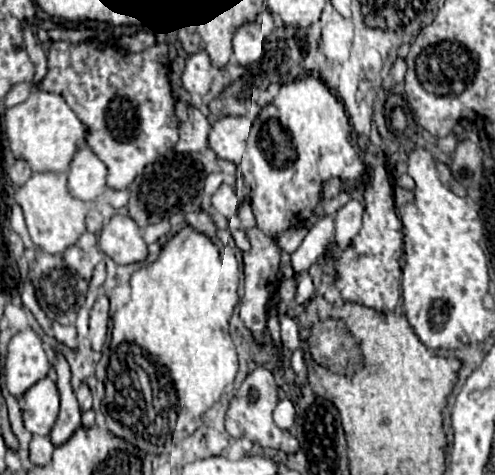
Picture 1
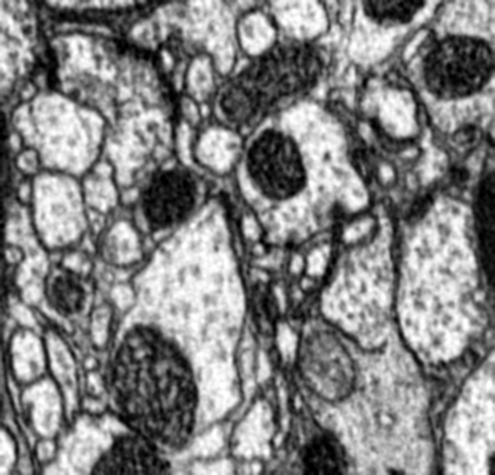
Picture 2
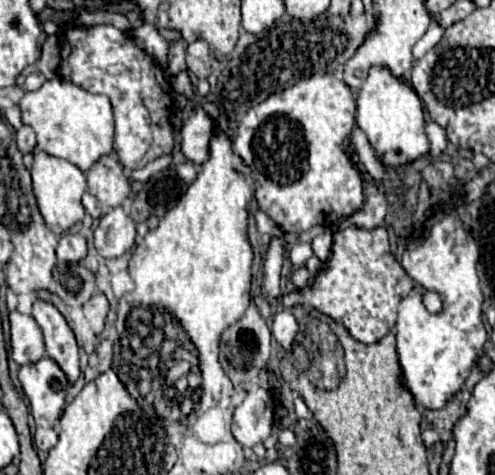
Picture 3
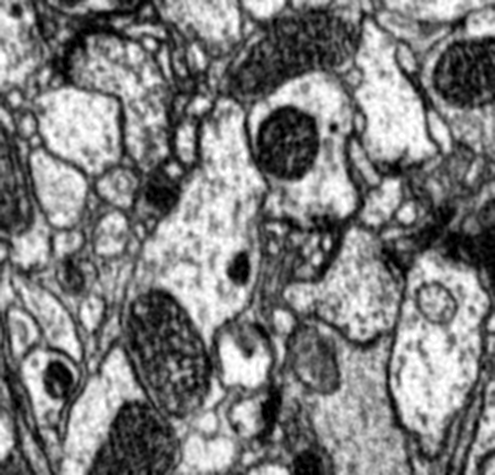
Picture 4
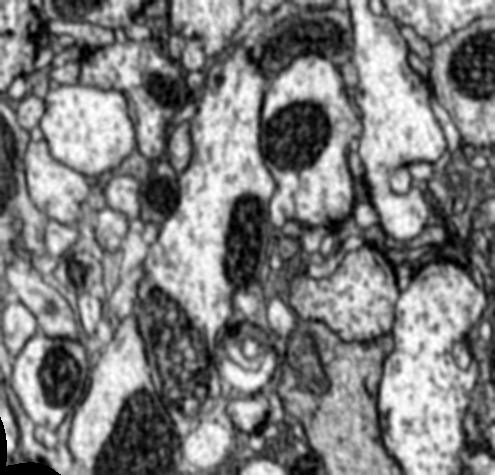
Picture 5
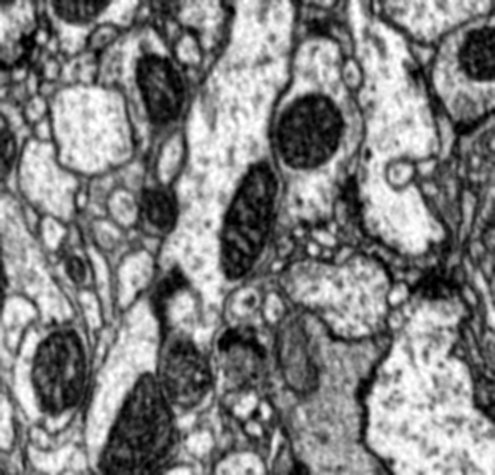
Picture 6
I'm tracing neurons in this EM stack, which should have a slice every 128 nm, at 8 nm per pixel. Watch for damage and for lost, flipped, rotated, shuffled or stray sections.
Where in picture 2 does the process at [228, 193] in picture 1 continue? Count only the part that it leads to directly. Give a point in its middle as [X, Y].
[250, 229]

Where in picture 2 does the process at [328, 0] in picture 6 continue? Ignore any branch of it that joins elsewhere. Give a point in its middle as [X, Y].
[301, 18]

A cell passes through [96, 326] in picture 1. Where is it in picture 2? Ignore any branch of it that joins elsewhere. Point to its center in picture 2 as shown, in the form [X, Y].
[101, 316]

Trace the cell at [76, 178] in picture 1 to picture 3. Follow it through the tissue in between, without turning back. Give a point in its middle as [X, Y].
[105, 180]

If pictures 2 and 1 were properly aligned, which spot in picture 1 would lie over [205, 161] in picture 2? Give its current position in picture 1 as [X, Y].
[208, 153]

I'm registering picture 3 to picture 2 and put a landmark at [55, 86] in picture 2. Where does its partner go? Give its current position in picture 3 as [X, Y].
[54, 74]

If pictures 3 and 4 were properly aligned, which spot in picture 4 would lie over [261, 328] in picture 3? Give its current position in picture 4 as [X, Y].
[261, 328]

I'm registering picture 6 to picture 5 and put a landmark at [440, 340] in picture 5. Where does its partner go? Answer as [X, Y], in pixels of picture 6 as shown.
[442, 346]

